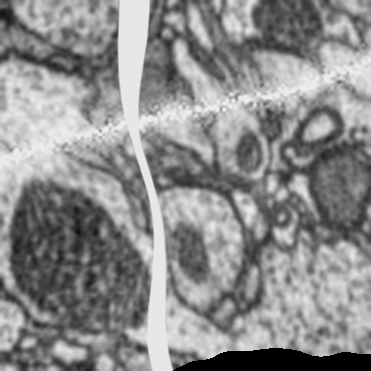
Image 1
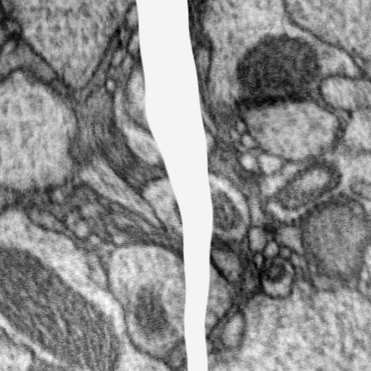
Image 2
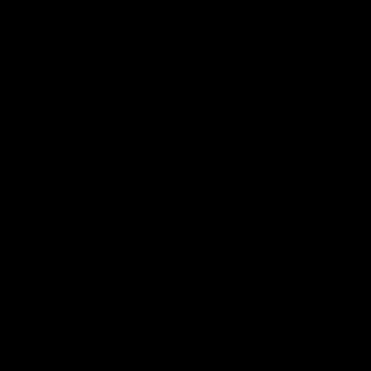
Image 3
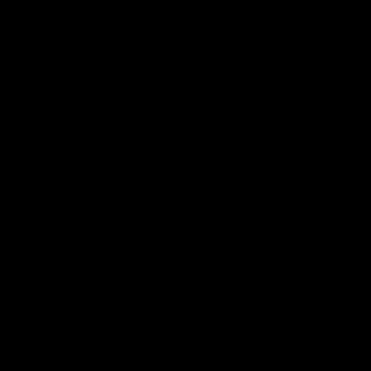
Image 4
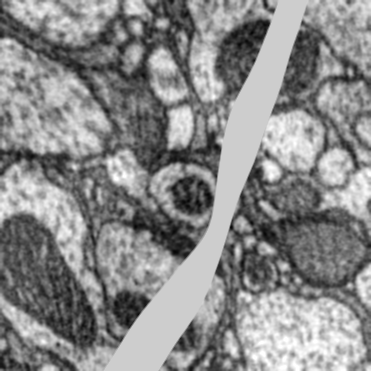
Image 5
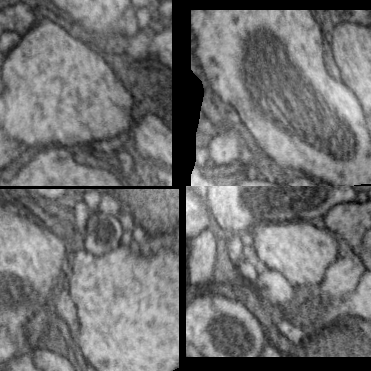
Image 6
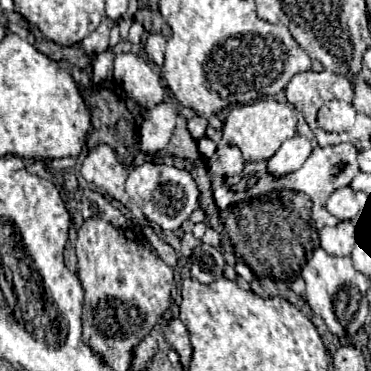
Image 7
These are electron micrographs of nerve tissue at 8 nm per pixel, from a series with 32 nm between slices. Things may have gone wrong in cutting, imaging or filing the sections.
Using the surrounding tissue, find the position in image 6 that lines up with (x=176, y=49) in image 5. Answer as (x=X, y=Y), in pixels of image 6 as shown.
(x=199, y=189)

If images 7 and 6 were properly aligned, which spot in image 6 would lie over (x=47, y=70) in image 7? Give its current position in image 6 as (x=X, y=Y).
(x=80, y=52)

